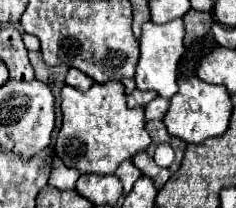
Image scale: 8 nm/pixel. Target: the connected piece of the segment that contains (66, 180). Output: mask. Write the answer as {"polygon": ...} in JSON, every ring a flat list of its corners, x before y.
{"polygon":[[55,158,55,170,53,170,51,178,49,178,49,184,59,188,59,190,71,190,71,188,75,188,75,182,77,182,79,176,81,174,77,170,63,166,61,160]]}

